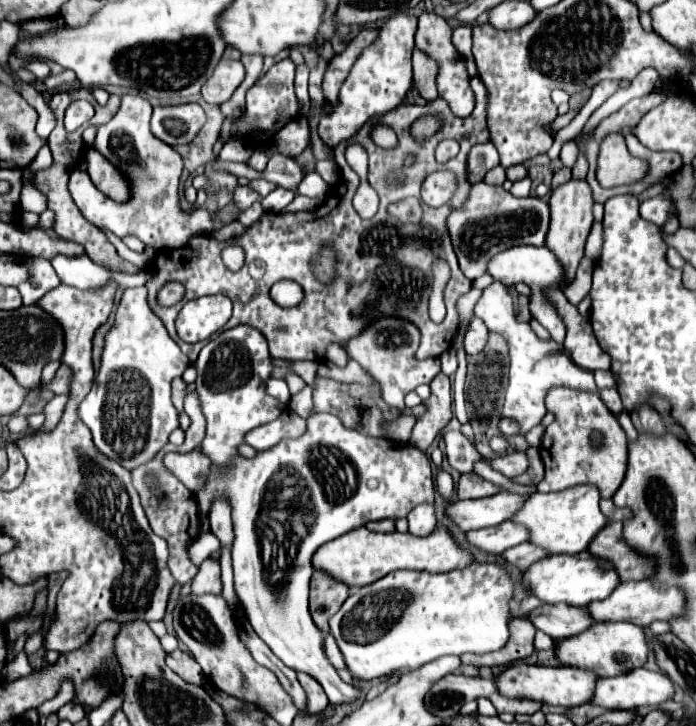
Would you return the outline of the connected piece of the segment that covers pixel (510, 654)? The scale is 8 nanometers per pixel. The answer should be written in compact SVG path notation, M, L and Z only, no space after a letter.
M515 617L515 621L511 621L509 645L505 645L501 651L493 651L485 655L461 655L461 661L465 665L475 665L475 667L481 667L481 665L495 667L495 665L509 665L509 663L521 661L533 653L535 631L537 629L531 627L527 619Z

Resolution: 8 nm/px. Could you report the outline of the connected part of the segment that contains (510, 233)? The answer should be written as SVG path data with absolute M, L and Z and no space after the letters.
M475 183L463 207L453 209L451 217L447 217L447 229L463 275L475 279L485 273L487 261L493 255L523 243L543 245L549 229L549 205L539 197L513 197L503 187Z

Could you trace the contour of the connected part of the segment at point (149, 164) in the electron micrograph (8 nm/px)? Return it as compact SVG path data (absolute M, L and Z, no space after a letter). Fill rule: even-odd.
M125 95L117 115L109 123L101 125L95 137L95 145L99 145L101 153L111 151L105 147L113 147L113 157L109 161L119 161L119 171L127 173L127 181L131 181L131 201L111 201L105 193L99 193L88 173L78 168L71 171L69 193L89 223L109 229L119 237L135 235L147 247L179 249L187 245L191 233L211 233L211 213L205 209L187 213L179 207L179 177L183 171L183 159L173 147L151 133L149 119L151 103L143 97Z

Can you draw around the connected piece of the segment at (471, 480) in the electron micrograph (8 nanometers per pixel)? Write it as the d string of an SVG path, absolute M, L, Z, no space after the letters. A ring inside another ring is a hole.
M463 473L459 477L459 483L457 483L459 499L479 499L479 497L491 497L495 493L499 493L499 489L493 483L479 477L477 473Z

